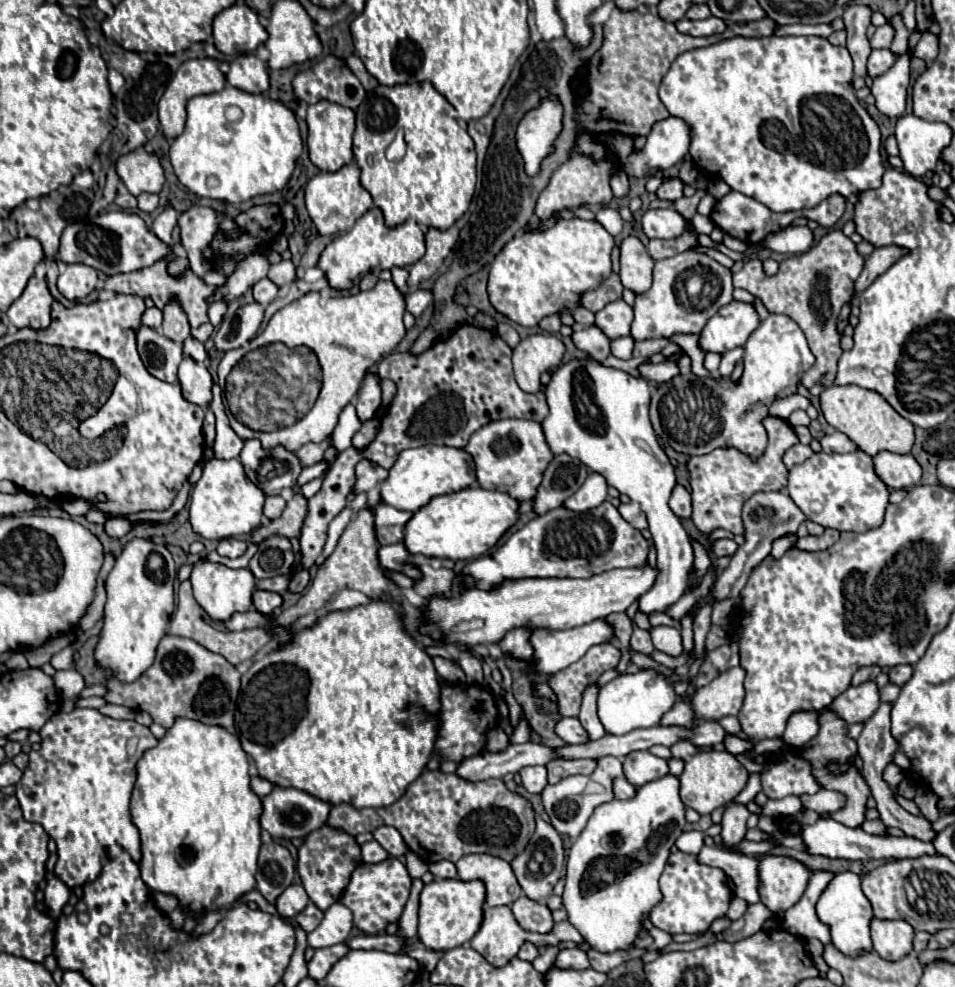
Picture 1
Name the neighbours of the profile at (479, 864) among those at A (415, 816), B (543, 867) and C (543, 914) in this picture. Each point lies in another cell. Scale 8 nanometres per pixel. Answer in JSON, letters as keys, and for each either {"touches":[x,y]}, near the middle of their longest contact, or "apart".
{"A":{"touches":[485,853]},"B":{"touches":[516,878]},"C":{"touches":[515,899]}}

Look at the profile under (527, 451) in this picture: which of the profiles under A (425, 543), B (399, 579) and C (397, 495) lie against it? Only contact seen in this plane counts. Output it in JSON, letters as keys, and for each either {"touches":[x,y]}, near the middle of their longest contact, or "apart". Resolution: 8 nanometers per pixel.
{"A":{"touches":[500,491]},"B":"apart","C":{"touches":[472,464]}}

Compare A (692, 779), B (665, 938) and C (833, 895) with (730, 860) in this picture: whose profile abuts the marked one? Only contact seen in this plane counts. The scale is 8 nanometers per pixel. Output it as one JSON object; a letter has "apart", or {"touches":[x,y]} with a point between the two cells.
{"A":"apart","B":"apart","C":"apart"}

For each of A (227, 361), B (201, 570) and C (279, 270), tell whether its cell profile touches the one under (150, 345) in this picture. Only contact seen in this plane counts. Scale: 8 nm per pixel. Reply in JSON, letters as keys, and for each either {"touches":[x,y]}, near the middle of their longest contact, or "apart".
{"A":"apart","B":"apart","C":"apart"}

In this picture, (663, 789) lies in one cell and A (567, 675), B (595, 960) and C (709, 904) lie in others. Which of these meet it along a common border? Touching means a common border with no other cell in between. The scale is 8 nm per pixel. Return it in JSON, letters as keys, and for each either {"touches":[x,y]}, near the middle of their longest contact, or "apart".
{"A":"apart","B":{"touches":[606,952]},"C":{"touches":[659,886]}}

